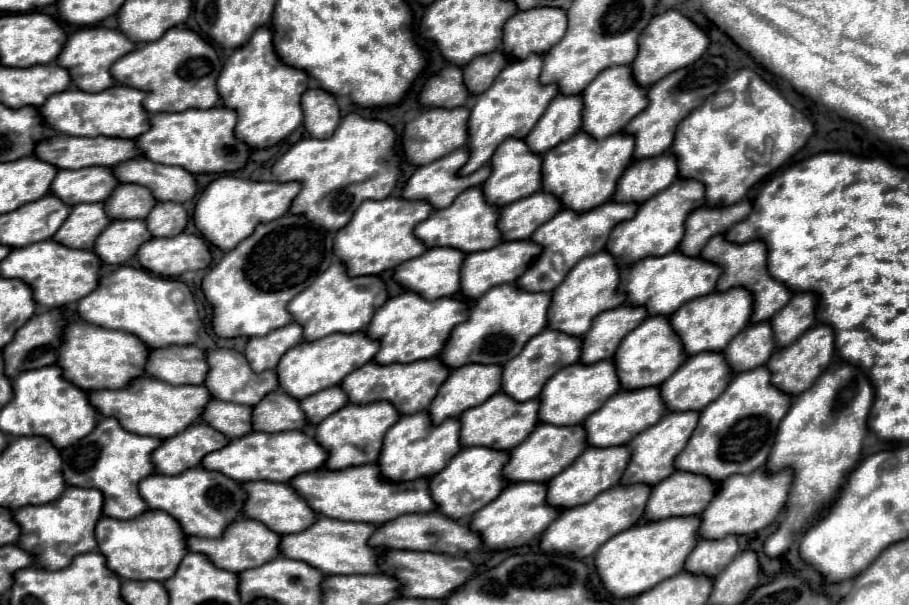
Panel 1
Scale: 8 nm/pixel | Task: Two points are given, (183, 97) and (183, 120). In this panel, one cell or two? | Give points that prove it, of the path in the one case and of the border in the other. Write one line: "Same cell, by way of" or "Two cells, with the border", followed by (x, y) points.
Two cells, with the border (149, 114), (178, 112), (190, 110), (193, 108), (199, 110), (206, 110), (211, 109), (212, 107), (215, 107), (217, 104), (220, 103)

